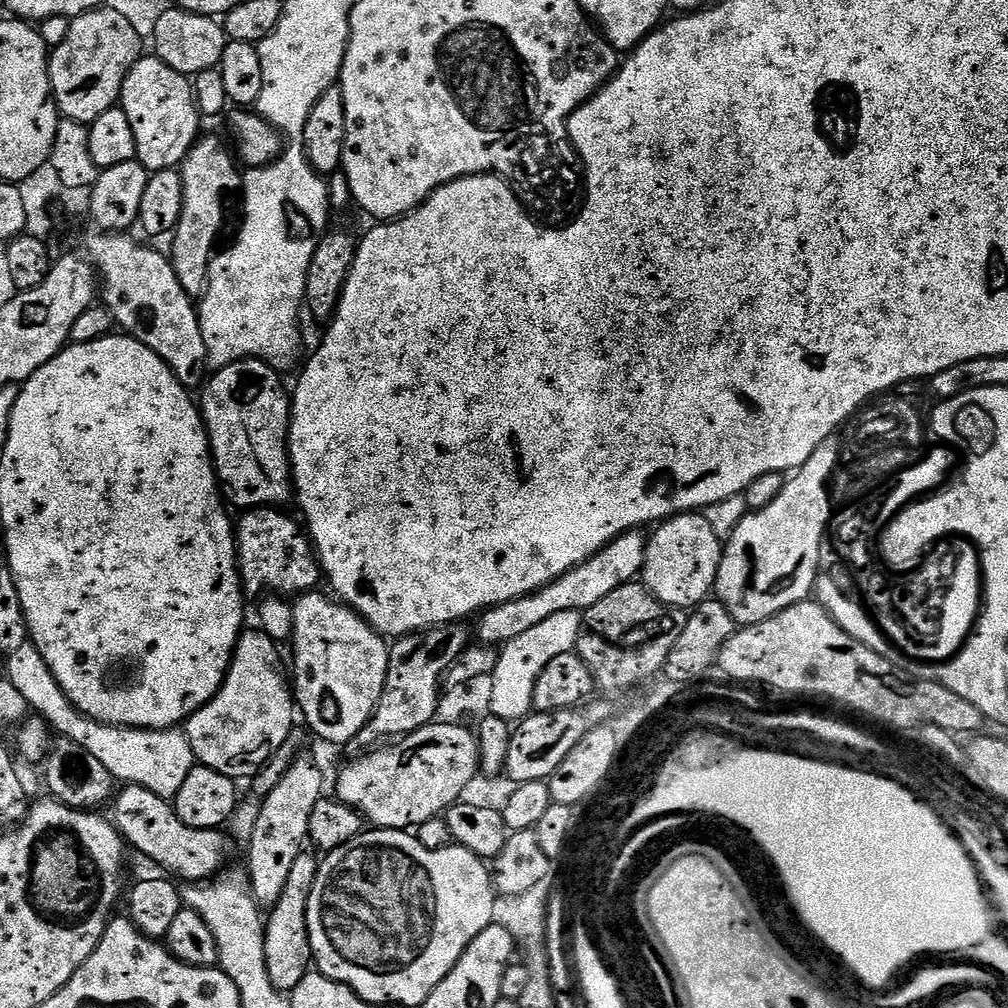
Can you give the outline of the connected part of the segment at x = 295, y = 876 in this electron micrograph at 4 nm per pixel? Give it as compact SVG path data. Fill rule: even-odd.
M312 850L302 851L298 854L298 858L294 858L294 866L288 875L286 887L282 889L282 898L278 898L278 902L266 916L264 926L266 970L270 974L270 982L274 982L278 991L285 994L291 993L292 989L298 986L298 982L302 982L302 978L314 964L308 937L308 899L318 878L320 861L321 857Z

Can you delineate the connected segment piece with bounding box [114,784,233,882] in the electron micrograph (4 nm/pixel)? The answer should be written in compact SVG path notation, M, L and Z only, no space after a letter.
M133 784L121 787L115 793L116 816L114 823L121 836L148 860L165 868L173 877L181 876L184 882L207 882L225 867L232 852L233 841L215 828L191 828L178 818L175 807L158 794Z

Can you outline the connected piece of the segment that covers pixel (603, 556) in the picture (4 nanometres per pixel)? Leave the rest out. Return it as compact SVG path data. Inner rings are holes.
M643 531L623 532L586 562L582 562L577 568L571 568L557 580L551 580L547 586L533 592L531 596L514 598L510 602L502 602L495 604L493 608L483 609L475 621L477 622L476 632L474 628L475 639L489 646L503 646L514 642L514 638L521 634L526 634L530 626L538 626L538 622L546 622L546 618L551 618L554 614L583 613L585 608L594 606L594 602L602 602L606 594L618 590L618 586L633 583L643 573L647 545L648 536Z

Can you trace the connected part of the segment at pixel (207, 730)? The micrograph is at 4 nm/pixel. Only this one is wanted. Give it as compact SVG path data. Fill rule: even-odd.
M259 629L241 633L218 694L184 724L187 740L201 767L218 770L235 780L249 779L251 770L270 759L294 730L296 703L277 649L277 643Z

